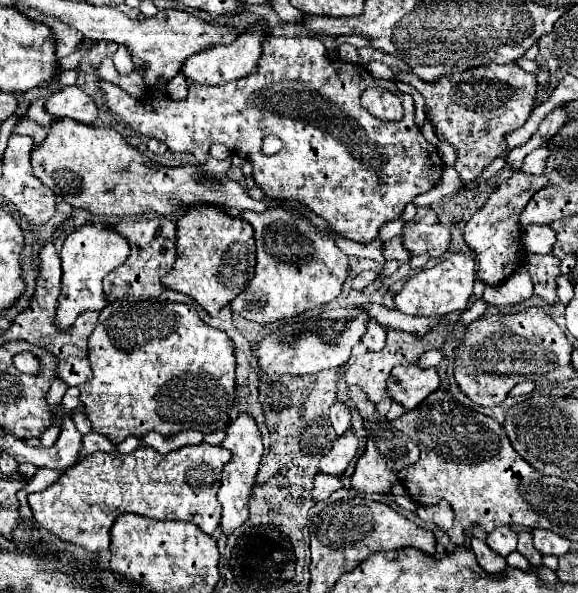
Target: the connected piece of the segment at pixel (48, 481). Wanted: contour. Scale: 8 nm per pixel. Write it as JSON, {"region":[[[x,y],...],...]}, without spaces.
{"region":[[[42,467],[42,469],[36,469],[34,477],[28,479],[24,491],[26,491],[26,493],[44,491],[48,485],[52,485],[52,483],[58,479],[58,475],[60,475],[60,471],[52,471],[52,469],[44,469],[44,467]]]}

